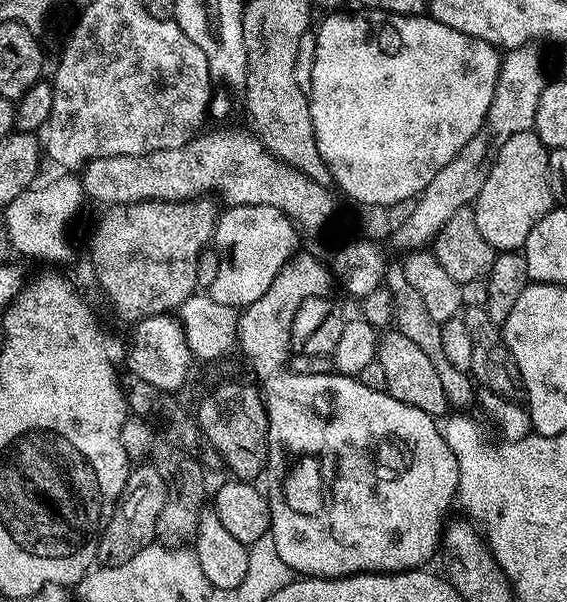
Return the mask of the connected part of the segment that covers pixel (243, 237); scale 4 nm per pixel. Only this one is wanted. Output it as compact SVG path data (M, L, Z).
M232 205L224 208L215 223L213 246L219 262L216 260L213 265L209 296L217 303L236 307L246 307L261 299L280 267L296 252L298 235L295 222L277 207Z

